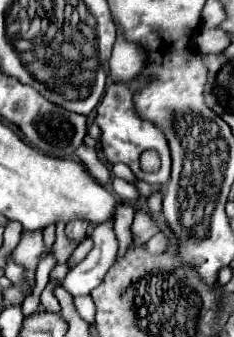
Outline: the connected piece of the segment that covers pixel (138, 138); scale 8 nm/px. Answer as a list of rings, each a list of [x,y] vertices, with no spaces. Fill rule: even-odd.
[[[115,83],[115,85],[109,85],[105,89],[105,95],[101,99],[101,103],[97,105],[97,117],[95,117],[95,123],[99,125],[101,129],[101,157],[107,165],[115,165],[115,163],[125,163],[127,167],[131,167],[131,171],[135,173],[137,179],[145,181],[145,183],[161,183],[165,185],[167,179],[169,179],[169,173],[171,173],[171,157],[169,157],[169,147],[167,147],[167,141],[163,139],[163,135],[159,135],[159,129],[153,125],[153,123],[147,123],[147,121],[139,121],[139,117],[133,113],[133,107],[131,107],[131,91],[127,85],[123,83]],[[143,151],[157,151],[159,153],[159,159],[161,159],[161,167],[159,171],[153,171],[153,173],[147,173],[141,169],[141,163],[139,163],[139,157]]]

